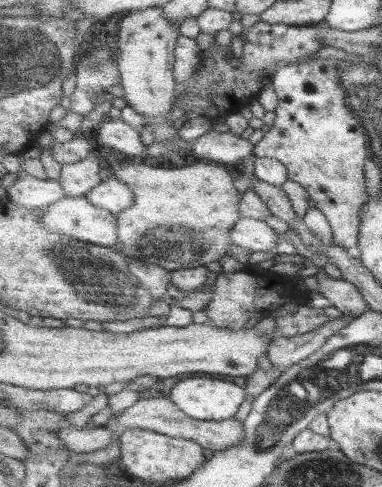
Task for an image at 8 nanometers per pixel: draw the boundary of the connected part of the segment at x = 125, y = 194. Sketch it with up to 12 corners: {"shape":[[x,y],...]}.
{"shape":[[113,175],[88,197],[119,215],[136,204],[137,195]]}

